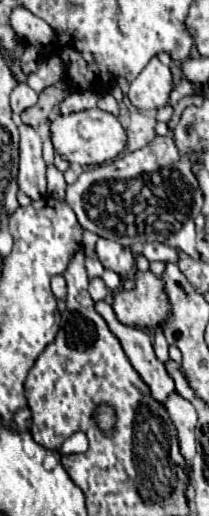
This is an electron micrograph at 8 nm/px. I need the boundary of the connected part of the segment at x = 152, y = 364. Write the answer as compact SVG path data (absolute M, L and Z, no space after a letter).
M104 300L96 302L94 308L106 320L108 328L112 330L112 334L120 340L120 344L122 344L128 360L130 360L130 364L142 376L142 380L148 384L152 396L164 404L168 394L174 392L174 382L168 376L164 364L156 358L154 350L152 350L150 334L146 330L122 324L116 318L112 306L108 302L104 302Z

